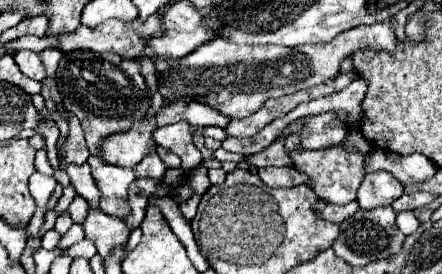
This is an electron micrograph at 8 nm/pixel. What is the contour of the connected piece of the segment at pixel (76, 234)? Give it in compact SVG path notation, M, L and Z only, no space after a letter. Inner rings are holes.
M73 224L73 226L63 234L63 238L61 238L61 242L59 242L57 248L67 248L67 246L71 246L71 244L83 240L83 238L85 238L83 226L81 226L81 224Z

